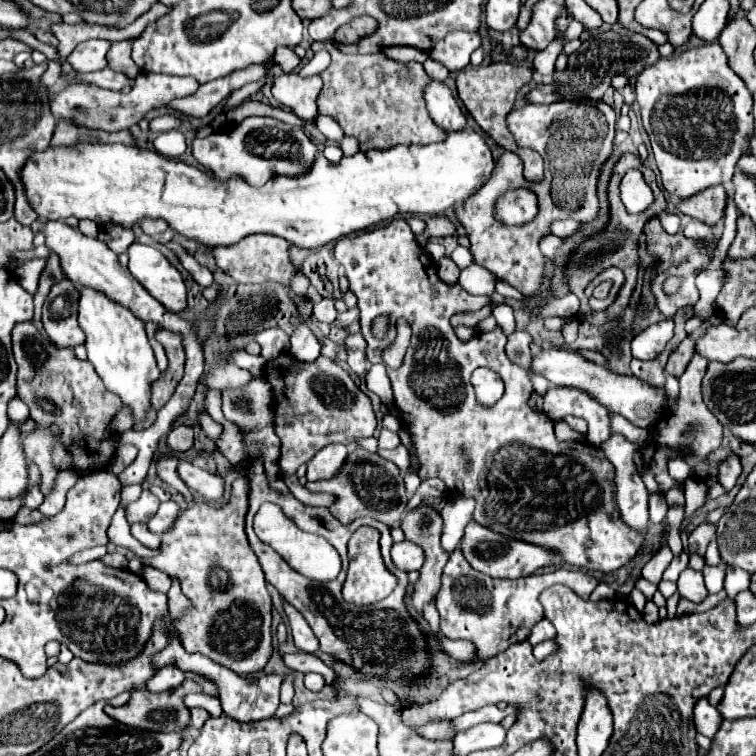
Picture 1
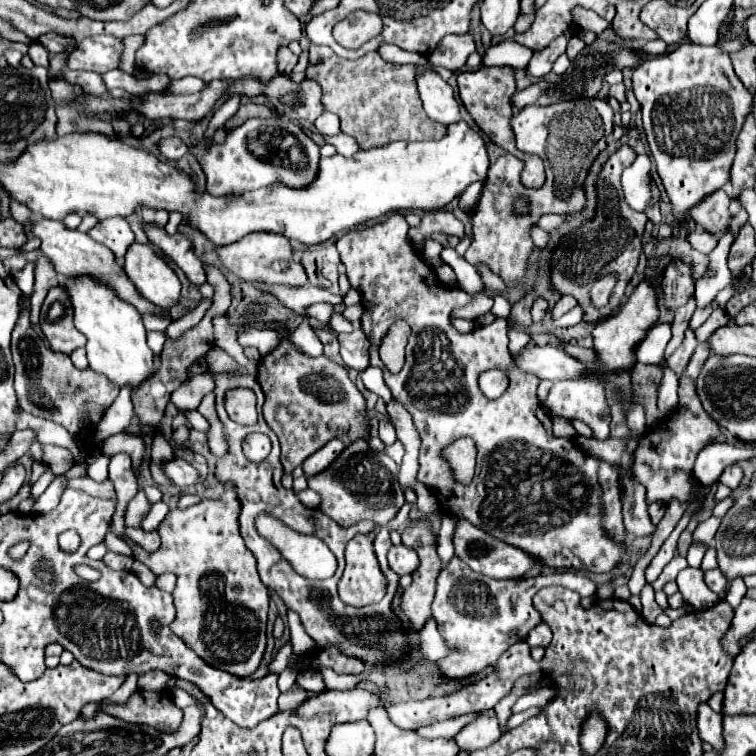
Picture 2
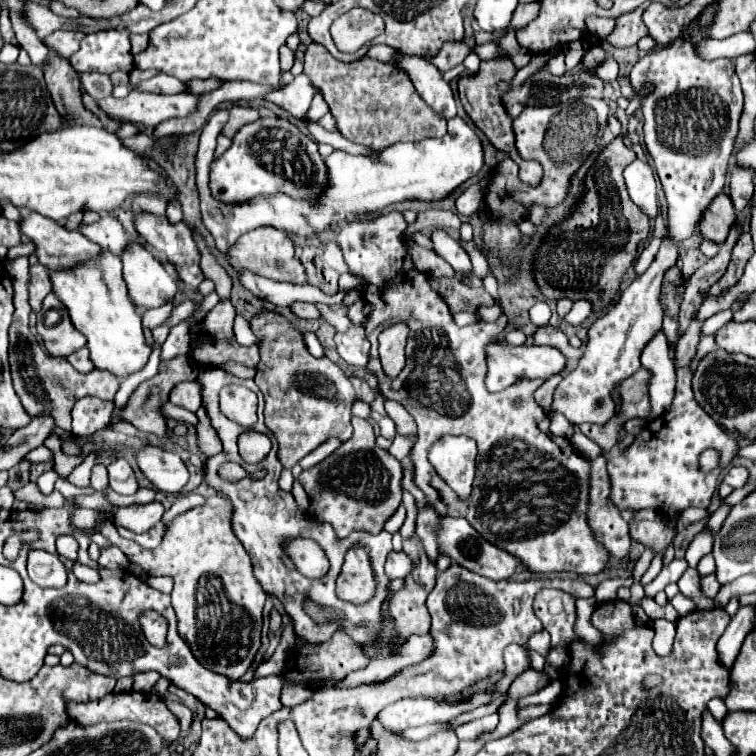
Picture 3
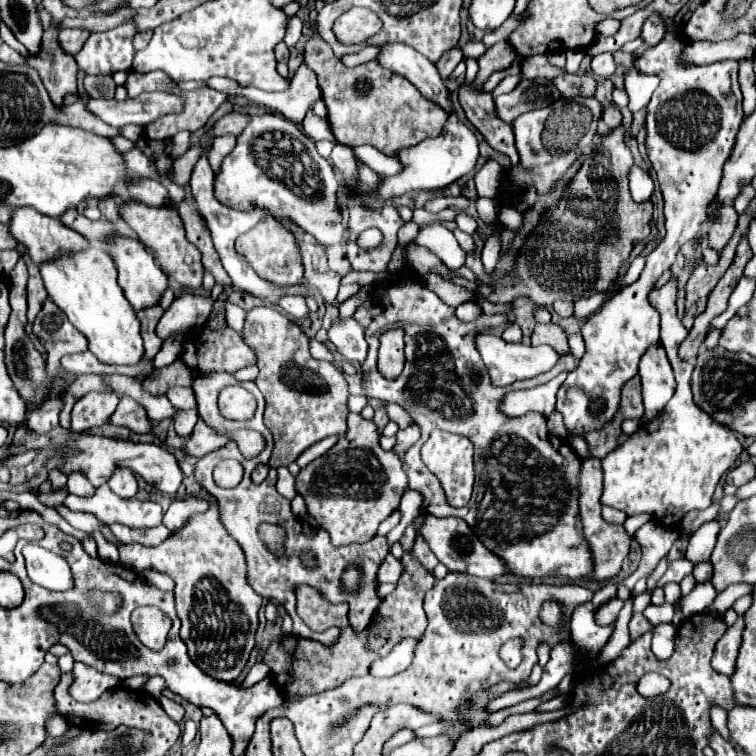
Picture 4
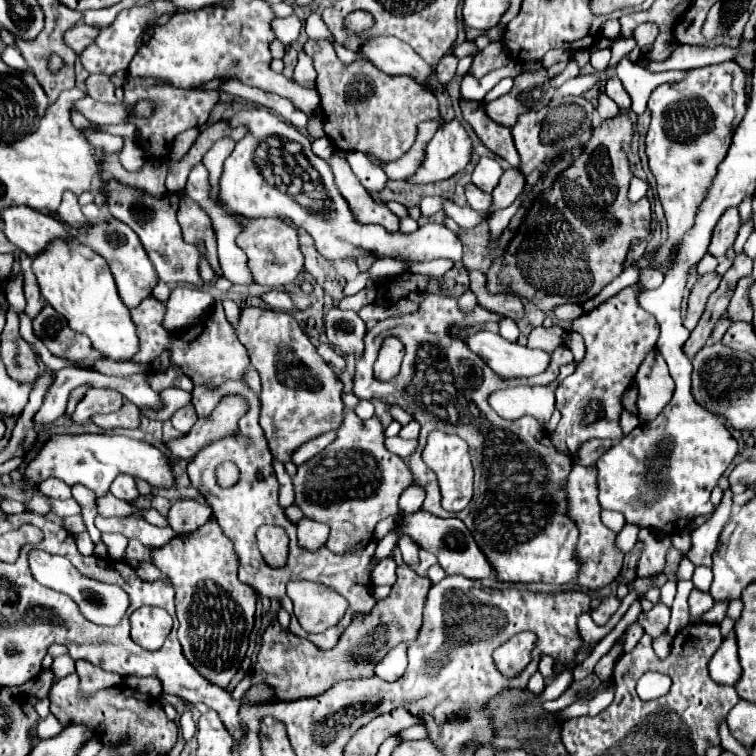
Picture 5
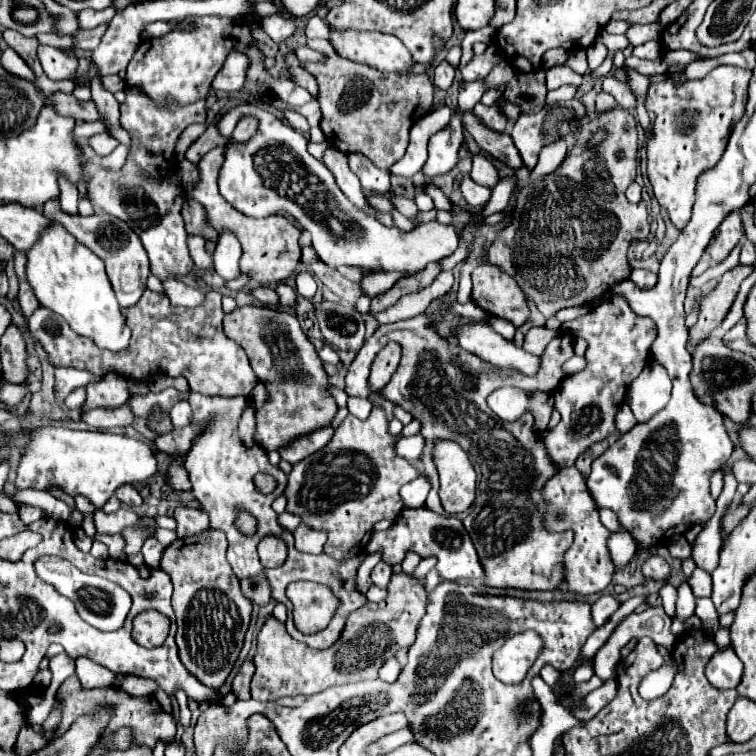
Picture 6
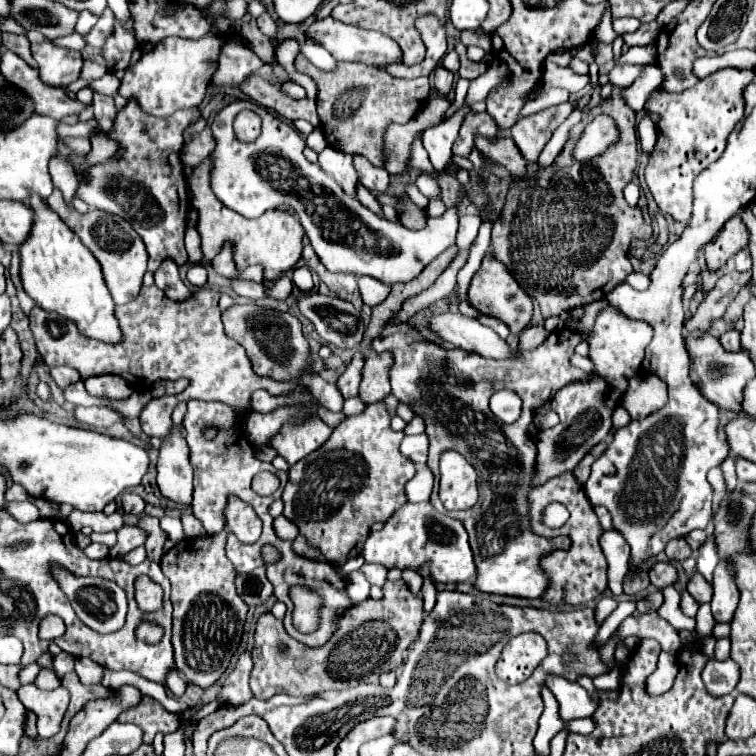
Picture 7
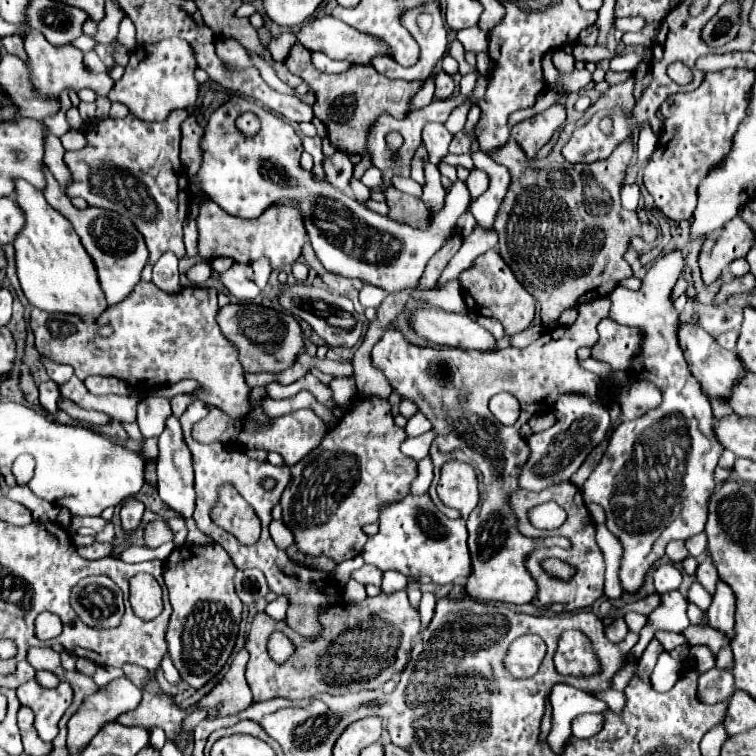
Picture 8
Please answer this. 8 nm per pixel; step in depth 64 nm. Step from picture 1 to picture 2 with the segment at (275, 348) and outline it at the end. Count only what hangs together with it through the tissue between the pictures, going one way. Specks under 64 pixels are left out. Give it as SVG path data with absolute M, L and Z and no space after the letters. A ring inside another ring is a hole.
M244 330L242 338L238 338L238 342L242 346L256 346L260 350L260 356L266 356L268 352L272 352L276 348L276 344L280 344L280 334L276 330Z

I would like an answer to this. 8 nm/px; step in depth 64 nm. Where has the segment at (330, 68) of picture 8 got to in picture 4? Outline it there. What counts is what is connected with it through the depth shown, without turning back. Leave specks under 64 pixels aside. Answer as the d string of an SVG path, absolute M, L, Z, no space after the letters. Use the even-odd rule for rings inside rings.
M306 64L298 68L298 72L290 80L290 88L286 88L284 92L262 92L258 88L240 86L228 78L212 78L206 82L206 86L228 92L232 96L250 98L252 102L258 102L268 108L278 108L294 122L302 122L310 108L310 102L314 102L314 98L320 96L316 76L306 68Z

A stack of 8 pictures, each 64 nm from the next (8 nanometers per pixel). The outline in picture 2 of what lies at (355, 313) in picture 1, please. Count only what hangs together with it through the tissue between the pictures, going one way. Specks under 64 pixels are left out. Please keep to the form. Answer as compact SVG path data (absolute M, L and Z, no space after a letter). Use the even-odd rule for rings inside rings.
M361 303L345 307L344 310L342 310L342 316L354 324L356 324L356 322L360 322L361 324L361 317L364 311L363 309L364 308Z

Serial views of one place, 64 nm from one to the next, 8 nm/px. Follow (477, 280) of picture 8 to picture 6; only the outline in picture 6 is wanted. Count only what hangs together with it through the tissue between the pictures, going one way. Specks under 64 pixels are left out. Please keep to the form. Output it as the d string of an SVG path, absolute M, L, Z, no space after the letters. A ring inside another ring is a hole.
M484 264L472 272L472 300L490 312L492 316L506 318L514 326L528 320L530 310L520 286L508 278L508 274L498 272L494 266Z

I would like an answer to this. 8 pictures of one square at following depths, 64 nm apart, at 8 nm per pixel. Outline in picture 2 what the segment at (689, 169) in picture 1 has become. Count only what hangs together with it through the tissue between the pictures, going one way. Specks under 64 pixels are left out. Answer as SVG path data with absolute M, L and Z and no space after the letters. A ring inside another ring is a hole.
M680 44L662 56L642 62L634 70L632 86L642 108L652 158L674 206L674 216L684 220L694 204L730 180L736 138L752 110L752 94L736 76L724 50L696 44Z

